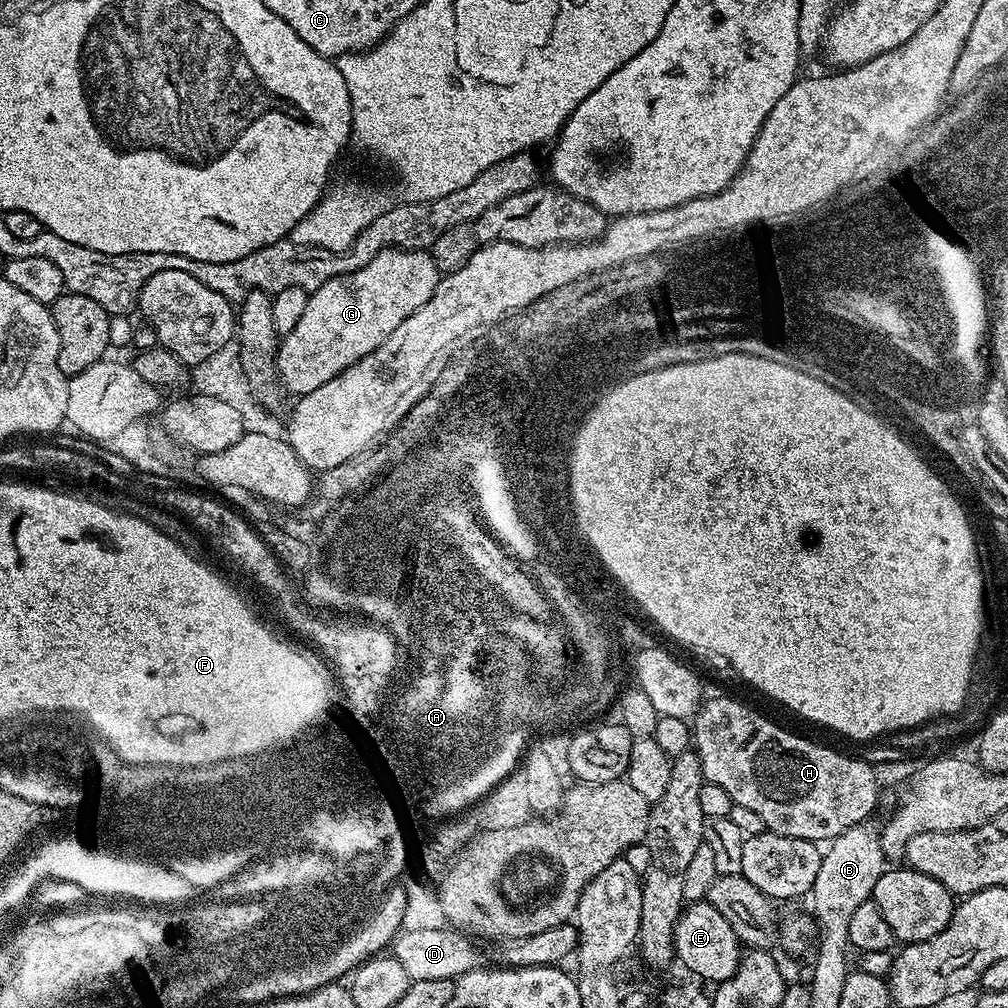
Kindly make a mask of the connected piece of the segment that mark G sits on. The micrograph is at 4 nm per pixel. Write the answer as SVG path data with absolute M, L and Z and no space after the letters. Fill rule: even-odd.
M384 248L378 258L362 266L362 270L354 270L350 274L342 274L338 278L330 278L316 292L309 295L306 311L301 321L290 334L282 337L280 347L276 349L276 372L280 382L293 397L299 398L310 394L310 390L318 390L318 386L326 386L330 378L340 376L342 370L354 366L366 354L378 350L390 334L394 334L397 326L402 326L414 310L426 306L438 286L442 273L434 262L431 251L406 250L405 248Z

